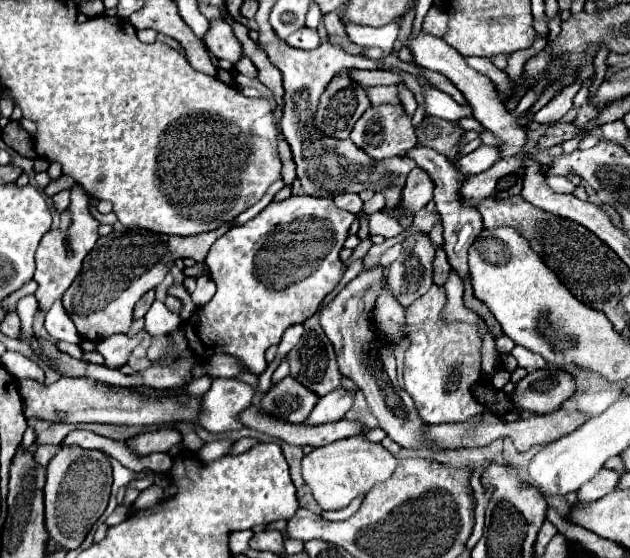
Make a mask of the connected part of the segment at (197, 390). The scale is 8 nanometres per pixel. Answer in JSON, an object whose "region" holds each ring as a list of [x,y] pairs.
{"region":[[[202,375],[202,377],[194,379],[188,387],[184,387],[180,391],[188,391],[190,395],[204,395],[204,391],[208,391],[210,385],[212,385],[212,377],[210,375]]]}

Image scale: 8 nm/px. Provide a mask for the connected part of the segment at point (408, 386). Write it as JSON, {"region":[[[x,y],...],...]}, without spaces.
{"region":[[[432,285],[428,293],[424,293],[420,299],[416,299],[412,305],[406,307],[404,315],[404,337],[410,341],[406,353],[404,353],[404,389],[414,399],[416,411],[424,423],[454,423],[454,421],[466,421],[470,417],[482,415],[484,405],[476,401],[472,395],[472,387],[478,383],[482,373],[482,335],[480,325],[482,323],[464,323],[464,321],[444,321],[442,309],[446,307],[446,289]]]}

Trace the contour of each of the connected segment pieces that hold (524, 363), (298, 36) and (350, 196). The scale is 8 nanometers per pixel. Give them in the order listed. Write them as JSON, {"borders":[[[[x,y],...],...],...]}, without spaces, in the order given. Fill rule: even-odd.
{"borders":[[[[516,345],[512,351],[510,351],[516,361],[518,361],[518,367],[524,367],[526,371],[536,371],[536,369],[544,369],[548,363],[538,355],[538,353],[532,353],[520,345]]],[[[302,27],[300,31],[292,33],[288,39],[286,39],[288,45],[292,47],[298,47],[298,49],[314,49],[320,45],[320,35],[316,29],[308,29],[308,27]]],[[[346,193],[346,195],[336,195],[334,203],[340,209],[348,209],[350,213],[360,213],[362,211],[362,199],[356,193]]]]}

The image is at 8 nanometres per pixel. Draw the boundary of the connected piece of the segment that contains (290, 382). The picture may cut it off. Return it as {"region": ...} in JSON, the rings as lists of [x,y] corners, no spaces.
{"region":[[[286,377],[278,385],[270,387],[260,401],[260,409],[290,423],[302,423],[308,413],[312,413],[312,407],[316,407],[316,401],[318,395],[312,395],[312,391],[308,391],[294,377]]]}

